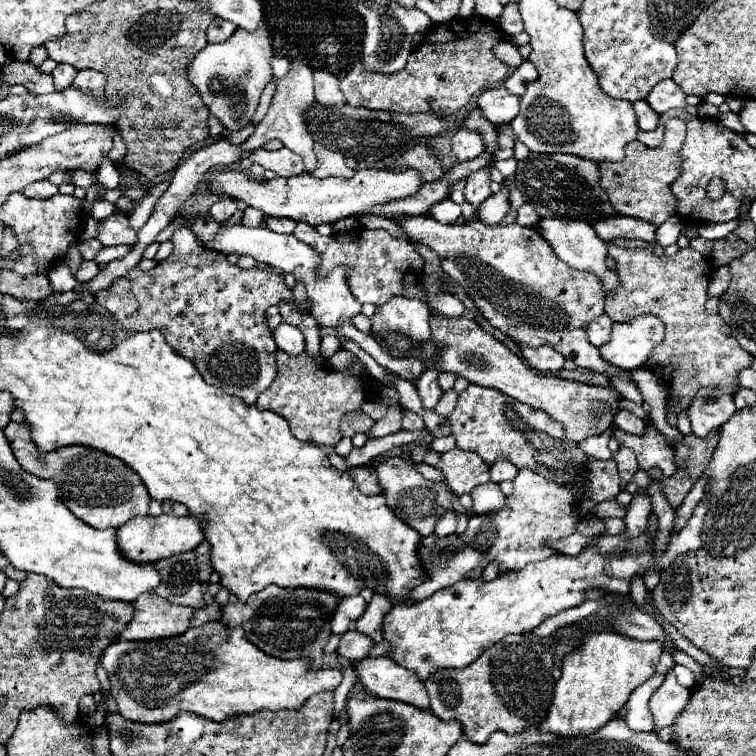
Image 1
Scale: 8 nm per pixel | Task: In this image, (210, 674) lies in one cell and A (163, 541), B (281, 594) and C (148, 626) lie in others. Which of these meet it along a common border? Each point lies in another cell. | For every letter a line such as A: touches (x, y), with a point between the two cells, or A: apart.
A: apart
B: touches (266, 652)
C: touches (152, 638)

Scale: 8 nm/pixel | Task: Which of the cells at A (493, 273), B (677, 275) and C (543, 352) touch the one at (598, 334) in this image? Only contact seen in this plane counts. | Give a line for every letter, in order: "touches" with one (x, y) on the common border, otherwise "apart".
A: touches (586, 333)
B: touches (609, 316)
C: apart

